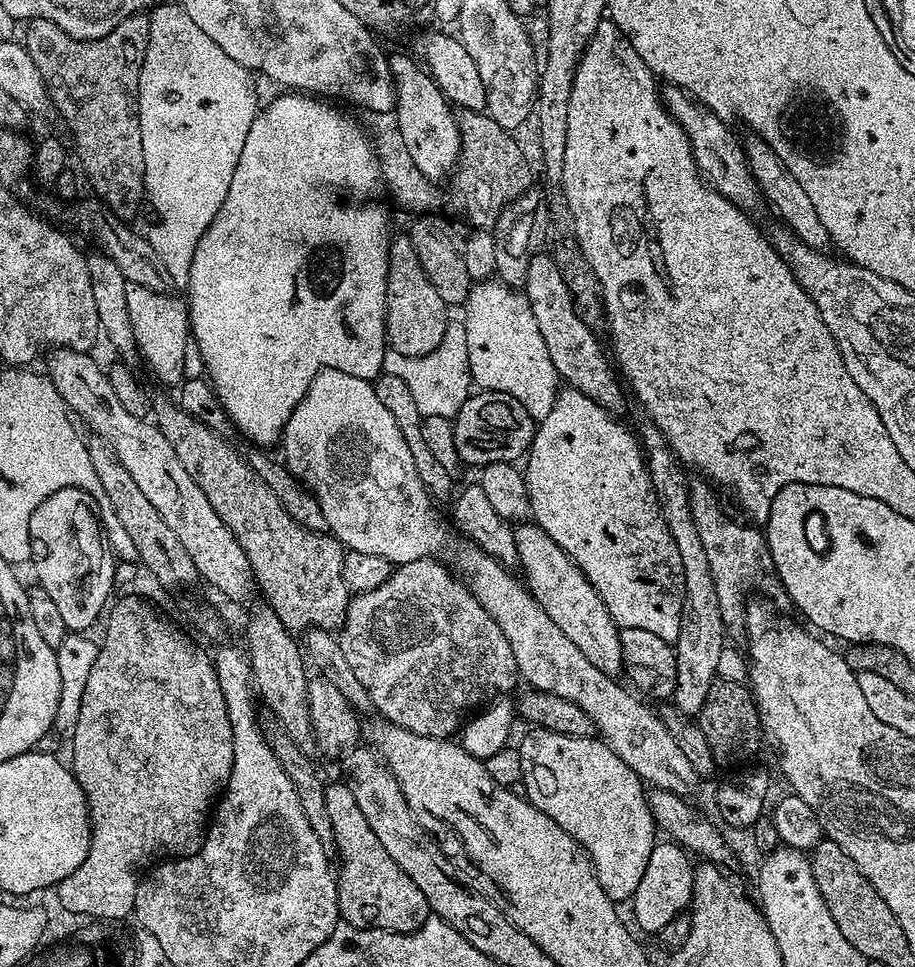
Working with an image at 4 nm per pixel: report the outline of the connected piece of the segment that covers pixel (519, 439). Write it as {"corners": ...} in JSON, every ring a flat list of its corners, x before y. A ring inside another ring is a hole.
{"corners":[[476,390,454,417,454,446,465,465,483,466,494,462,516,462,527,453,537,421,526,414,526,406,505,392]]}

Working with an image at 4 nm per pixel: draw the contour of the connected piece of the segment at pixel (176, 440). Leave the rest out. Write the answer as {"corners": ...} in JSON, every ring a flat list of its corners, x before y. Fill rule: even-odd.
{"corners":[[152,396,150,412,156,427,166,434,166,442,174,446,174,454,178,454,186,474,194,478,198,490,206,494,206,502,214,506,218,518,238,538,238,546,242,546,252,567,255,587,259,595,261,592,268,599,267,607,282,618,282,626,293,634,314,628,339,629,350,599,344,581,344,545,331,534,311,532,294,522,274,490,258,478,247,459,239,456,213,425,183,412,173,397,171,400,168,396]]}

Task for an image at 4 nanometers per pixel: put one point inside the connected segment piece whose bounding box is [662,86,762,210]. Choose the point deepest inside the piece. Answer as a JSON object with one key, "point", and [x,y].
{"point":[721,159]}

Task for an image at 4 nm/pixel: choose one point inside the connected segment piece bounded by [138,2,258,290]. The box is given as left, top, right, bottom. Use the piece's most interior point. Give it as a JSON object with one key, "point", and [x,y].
{"point":[196,105]}

